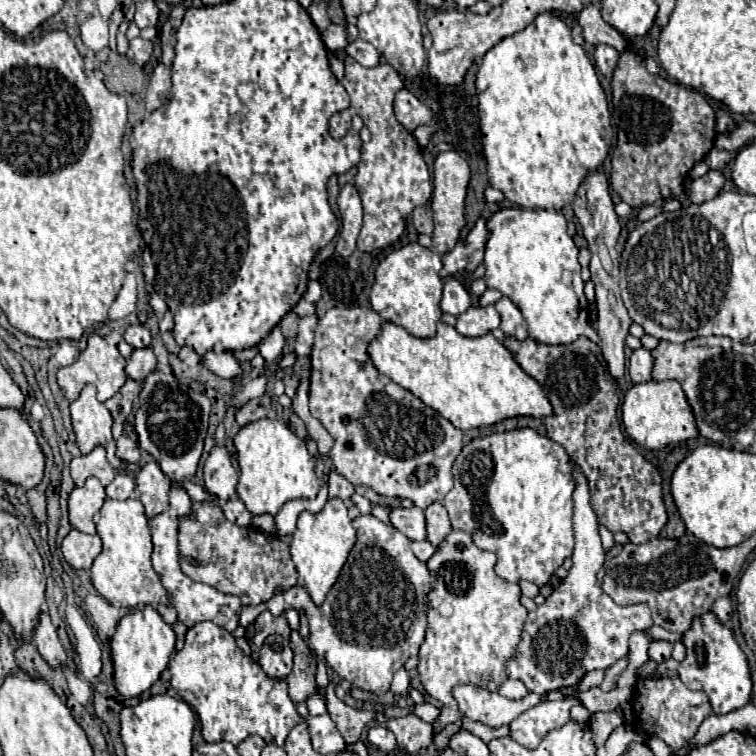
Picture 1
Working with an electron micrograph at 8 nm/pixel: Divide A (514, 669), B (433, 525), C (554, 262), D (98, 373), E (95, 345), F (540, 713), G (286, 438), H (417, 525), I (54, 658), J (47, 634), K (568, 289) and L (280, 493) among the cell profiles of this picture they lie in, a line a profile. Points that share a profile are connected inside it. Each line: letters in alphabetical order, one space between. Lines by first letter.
A
B
C K
D E
F
G L
H
I J

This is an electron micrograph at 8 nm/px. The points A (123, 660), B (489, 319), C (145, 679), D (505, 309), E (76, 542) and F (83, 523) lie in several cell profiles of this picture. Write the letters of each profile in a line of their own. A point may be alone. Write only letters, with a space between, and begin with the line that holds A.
A C
B
D
E
F

